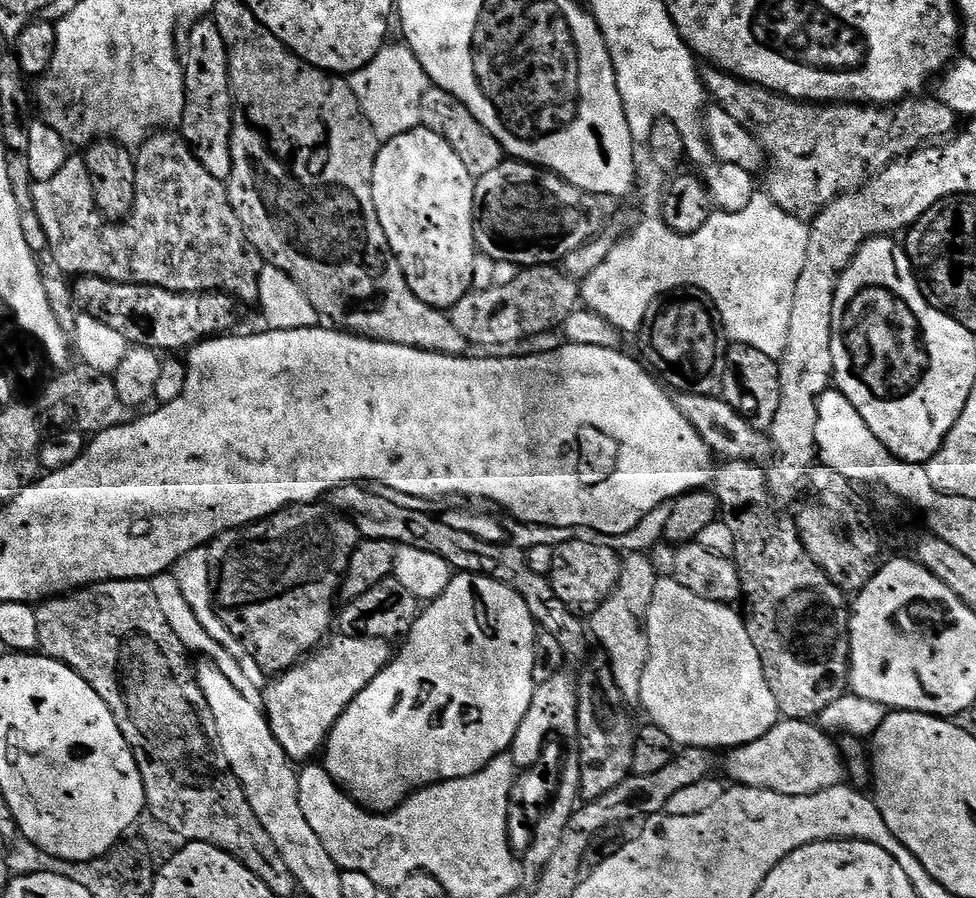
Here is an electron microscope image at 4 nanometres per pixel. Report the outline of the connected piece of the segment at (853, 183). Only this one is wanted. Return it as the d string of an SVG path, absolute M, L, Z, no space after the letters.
M715 66L705 67L702 72L702 79L711 99L713 96L716 99L713 101L719 107L724 108L725 113L730 114L735 121L740 122L746 130L752 132L758 143L764 148L767 159L770 161L766 168L766 173L768 172L767 196L778 206L782 206L782 210L786 210L786 214L805 222L811 222L826 205L837 200L839 196L845 196L848 192L855 192L856 189L864 187L873 176L879 175L880 172L890 167L894 161L900 160L903 156L909 156L911 152L919 152L921 148L931 145L933 142L940 142L951 137L958 128L958 124L956 125L958 123L956 112L950 110L950 106L943 104L939 98L932 97L931 100L928 94L920 94L915 98L905 98L900 103L891 106L877 106L863 102L809 102L806 100L791 100L789 96L781 96L780 93L772 92L769 88L760 88L757 84L749 84L747 80L741 80L740 77L732 75L731 72L721 72Z

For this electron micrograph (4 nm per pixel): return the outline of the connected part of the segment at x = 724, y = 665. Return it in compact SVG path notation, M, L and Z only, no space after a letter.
M657 579L654 586L654 598L650 598L650 610L648 611L650 662L646 666L646 674L640 683L642 686L640 704L642 708L648 711L647 719L662 730L666 730L666 734L670 734L670 738L674 738L677 746L687 745L690 748L710 748L713 750L724 748L723 750L731 750L762 738L782 717L780 715L780 707L778 706L778 698L774 698L774 690L770 688L770 682L764 673L762 658L758 654L758 650L754 650L754 642L750 642L750 634L748 633L748 625L745 617L741 613L739 616L735 612L737 610L735 607L719 604L718 602L710 602L706 598L698 598L698 594L686 590L686 586L679 584L676 579L667 579Z

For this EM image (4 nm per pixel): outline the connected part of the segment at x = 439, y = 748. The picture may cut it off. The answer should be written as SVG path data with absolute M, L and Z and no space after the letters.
M462 572L456 575L453 575L450 586L446 586L446 590L442 595L437 598L437 600L431 601L421 611L420 617L414 622L414 626L408 631L406 639L403 641L404 649L397 651L393 655L392 659L388 661L388 664L381 668L378 675L375 676L372 681L366 685L364 689L360 691L355 698L350 702L350 706L344 709L344 712L338 718L338 722L332 728L331 734L328 736L328 742L326 745L326 753L328 752L328 757L322 760L322 763L325 768L327 768L332 779L336 781L337 784L343 786L350 793L353 800L357 804L365 807L370 812L393 812L399 804L404 803L413 792L419 792L422 788L428 788L432 784L441 784L443 780L457 780L458 778L466 778L467 776L474 775L475 772L481 772L490 761L495 758L495 756L505 755L511 749L512 739L518 734L518 726L522 726L522 718L526 718L526 710L530 710L530 702L534 698L534 690L536 689L537 683L534 678L534 646L536 645L536 634L538 631L538 625L536 619L530 614L530 610L526 606L524 599L515 592L510 586L506 586L502 581L496 579L494 576L481 576L474 572Z

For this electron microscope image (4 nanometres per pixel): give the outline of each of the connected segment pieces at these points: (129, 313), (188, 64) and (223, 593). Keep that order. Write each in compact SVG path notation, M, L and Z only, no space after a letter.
M78 276L71 281L72 300L81 313L90 318L98 318L115 332L122 334L129 345L142 348L154 348L164 354L180 354L189 348L196 347L203 340L231 333L236 324L237 297L227 291L219 292L171 292L149 284L123 284L107 280L101 276Z
M205 18L197 20L188 32L188 45L182 48L184 70L184 118L182 135L193 154L214 178L227 181L232 169L232 87L228 73L226 42L218 34L218 26Z
M313 502L284 508L242 528L231 528L207 545L210 582L220 621L251 652L265 674L279 674L293 668L325 643L334 628L332 599L337 599L340 582L361 539L351 516L336 511L327 503Z

